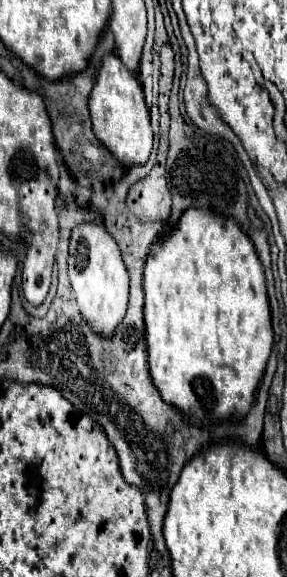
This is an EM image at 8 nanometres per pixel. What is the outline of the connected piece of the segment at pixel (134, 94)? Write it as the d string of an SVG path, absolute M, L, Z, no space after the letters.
M106 53L102 59L94 89L88 99L88 109L96 137L116 155L122 165L128 167L148 161L152 151L152 129L142 85L138 77L128 67L124 67L116 53Z

